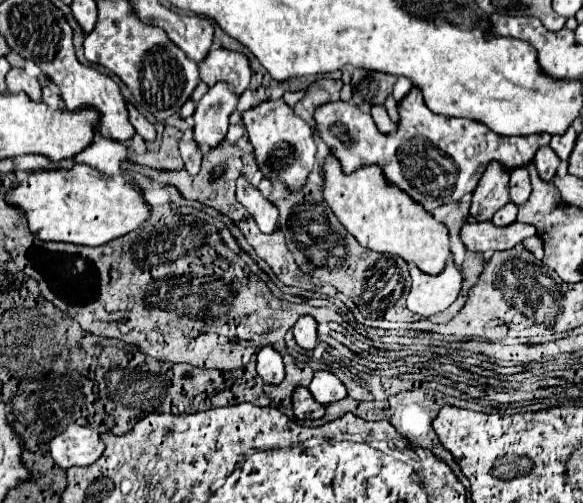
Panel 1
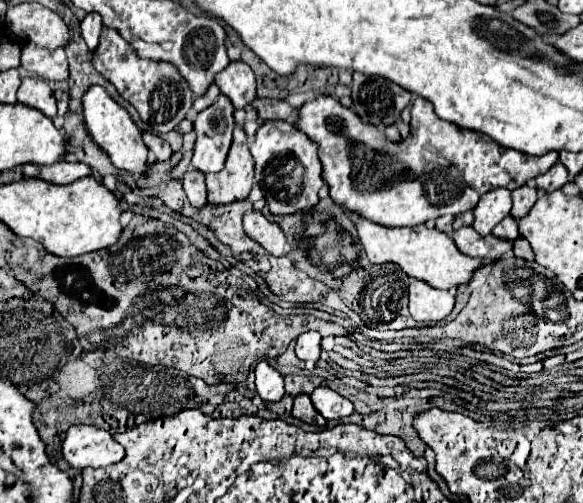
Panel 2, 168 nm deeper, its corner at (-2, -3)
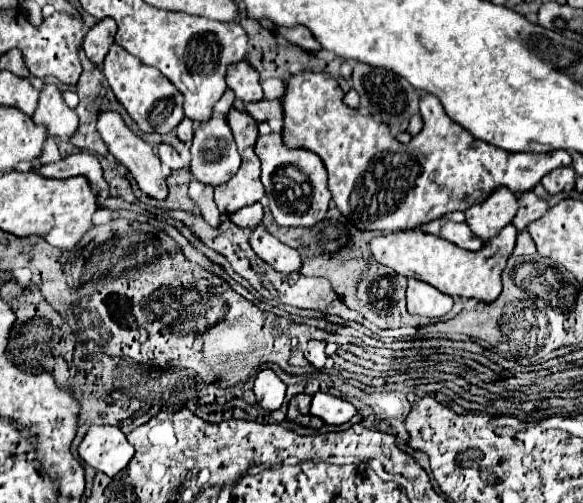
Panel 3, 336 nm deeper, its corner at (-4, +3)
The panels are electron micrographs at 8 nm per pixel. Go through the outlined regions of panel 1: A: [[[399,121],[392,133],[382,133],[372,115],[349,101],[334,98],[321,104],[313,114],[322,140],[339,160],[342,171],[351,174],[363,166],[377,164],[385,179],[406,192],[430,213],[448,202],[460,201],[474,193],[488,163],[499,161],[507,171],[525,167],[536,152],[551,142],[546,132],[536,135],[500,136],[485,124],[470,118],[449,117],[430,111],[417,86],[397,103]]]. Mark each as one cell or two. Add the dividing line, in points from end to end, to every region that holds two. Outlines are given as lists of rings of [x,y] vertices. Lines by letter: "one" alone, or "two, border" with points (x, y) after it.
A: one

